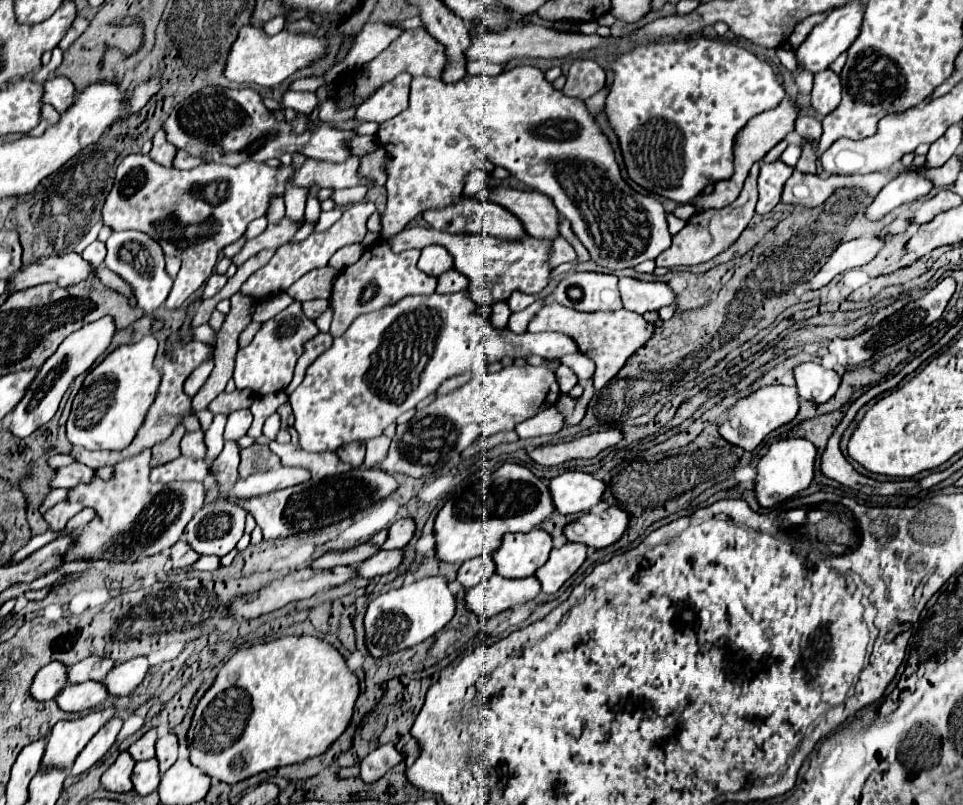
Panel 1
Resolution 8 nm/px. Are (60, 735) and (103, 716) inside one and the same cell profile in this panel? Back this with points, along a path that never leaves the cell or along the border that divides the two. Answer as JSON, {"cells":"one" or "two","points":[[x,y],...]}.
{"cells":"one","points":[[82,724]]}

